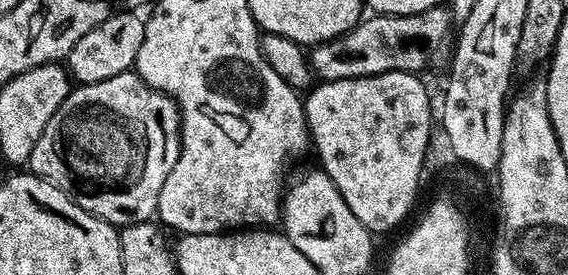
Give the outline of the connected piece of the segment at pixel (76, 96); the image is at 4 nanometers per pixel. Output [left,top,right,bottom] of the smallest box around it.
[27,72,181,228]

